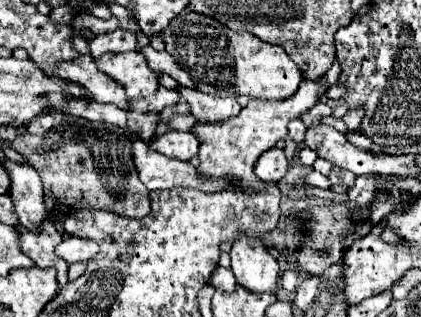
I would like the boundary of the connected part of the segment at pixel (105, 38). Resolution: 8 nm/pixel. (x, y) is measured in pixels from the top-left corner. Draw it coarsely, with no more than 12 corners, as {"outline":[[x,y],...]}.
{"outline":[[117,28],[89,40],[91,56],[135,50],[133,32]]}

